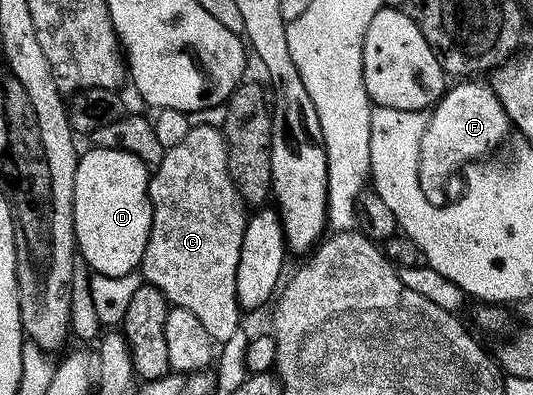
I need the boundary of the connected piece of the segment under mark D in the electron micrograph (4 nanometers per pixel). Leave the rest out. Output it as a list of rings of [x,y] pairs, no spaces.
[[[89,148],[78,157],[73,189],[73,231],[77,237],[77,254],[85,257],[92,273],[121,277],[140,267],[153,219],[149,203],[150,177],[150,167],[122,150]]]

